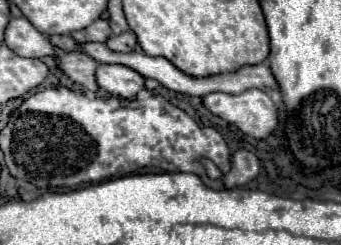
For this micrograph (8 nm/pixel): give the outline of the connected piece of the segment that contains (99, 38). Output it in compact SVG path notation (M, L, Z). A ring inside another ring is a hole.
M97 19L89 27L85 27L81 31L73 31L71 35L77 43L91 43L91 41L105 43L111 37L111 29L109 29L109 23L105 19Z

